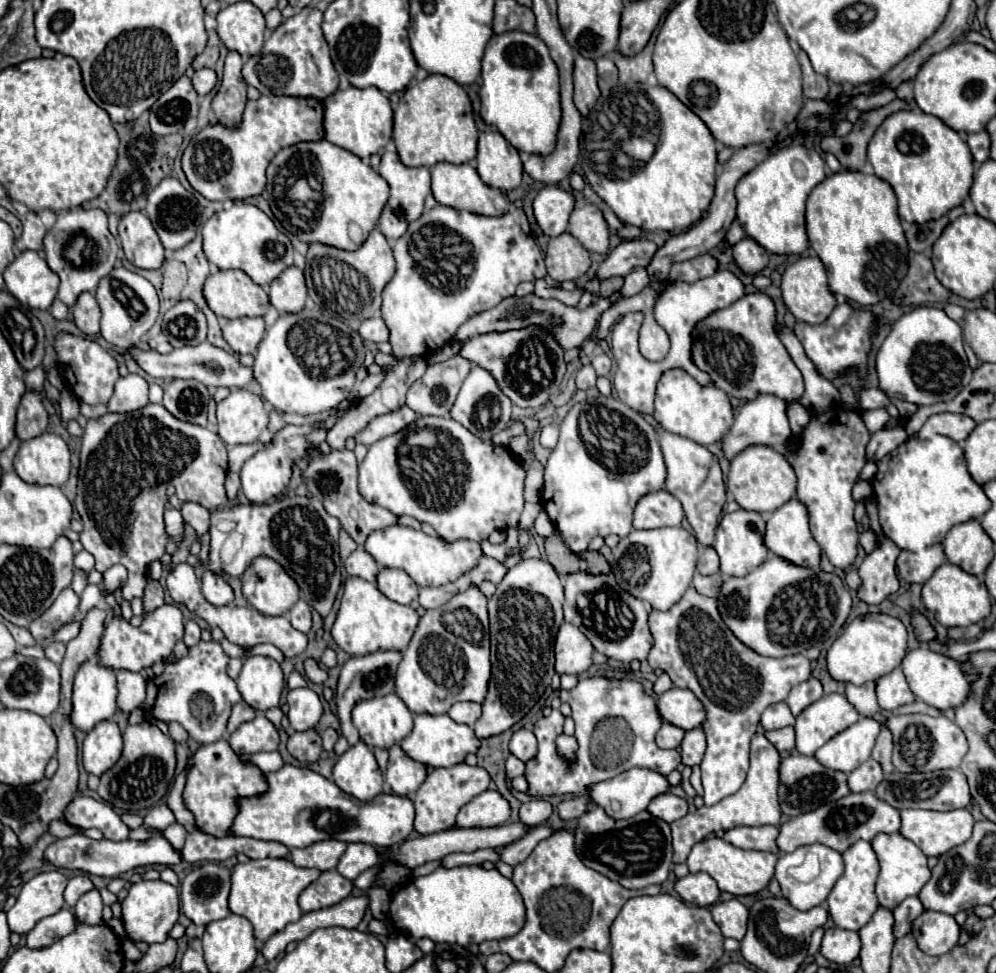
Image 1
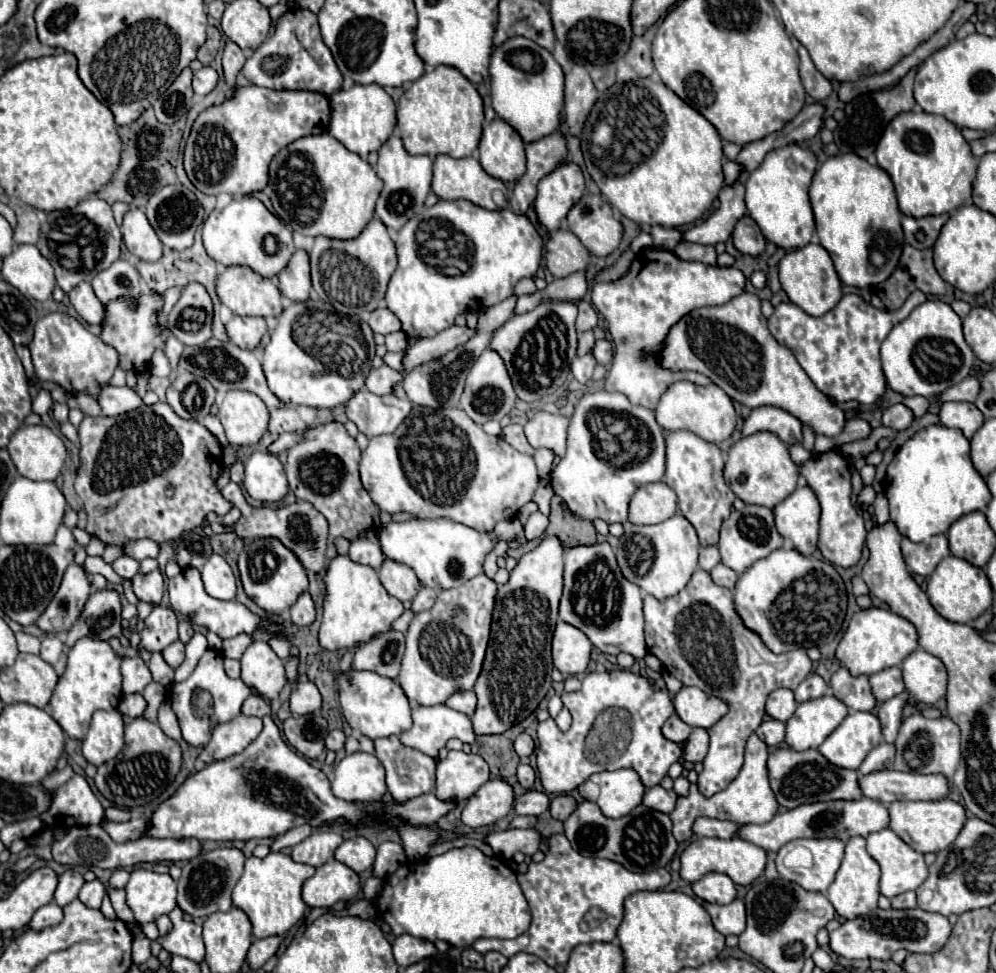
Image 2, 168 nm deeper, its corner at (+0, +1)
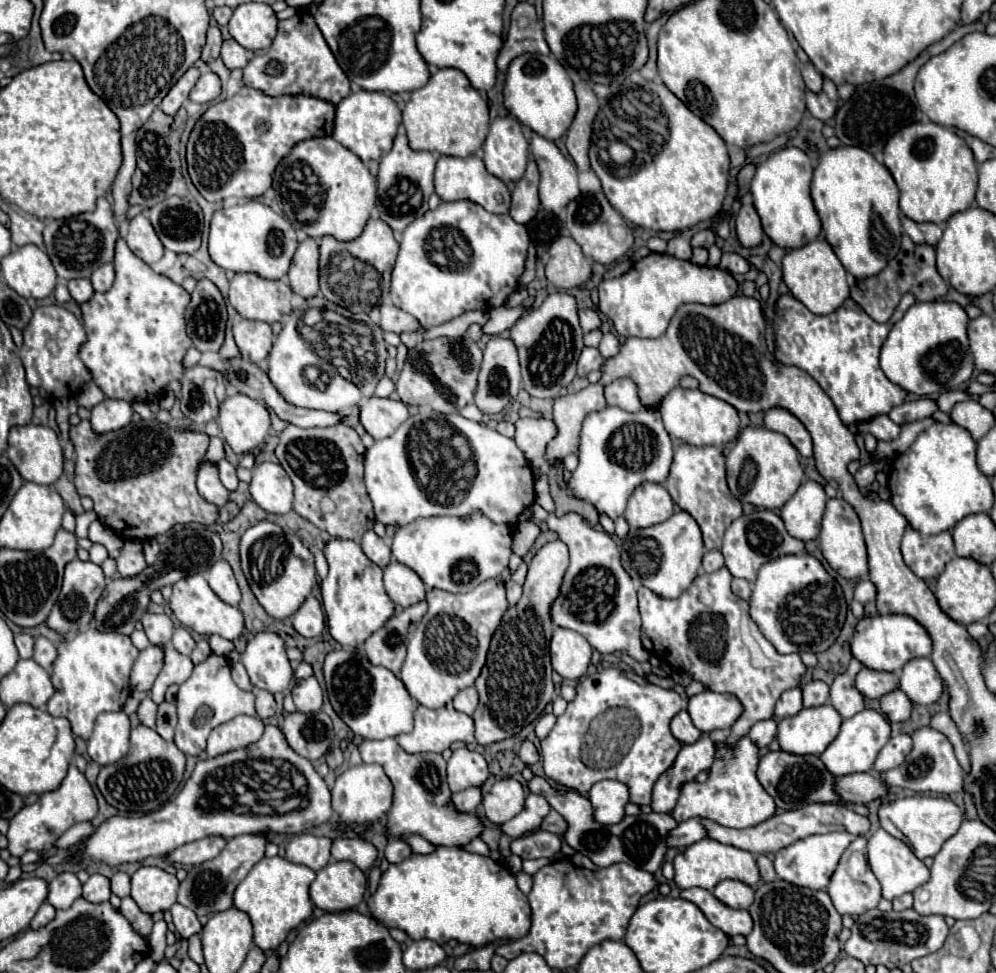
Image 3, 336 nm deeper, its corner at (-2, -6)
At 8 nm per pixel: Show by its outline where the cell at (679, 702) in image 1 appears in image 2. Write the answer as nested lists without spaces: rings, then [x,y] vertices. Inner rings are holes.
[[[683,686],[675,694],[673,704],[675,704],[675,712],[679,714],[679,718],[693,728],[695,726],[711,728],[729,710],[729,706],[721,698],[709,696],[695,686]]]

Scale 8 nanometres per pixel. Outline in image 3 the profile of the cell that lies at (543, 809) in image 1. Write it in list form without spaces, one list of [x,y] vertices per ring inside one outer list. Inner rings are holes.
[[[529,793],[527,799],[525,799],[525,807],[519,815],[515,815],[513,819],[509,819],[507,823],[501,825],[503,833],[509,835],[509,837],[521,837],[525,833],[531,833],[531,831],[537,831],[539,825],[541,825],[541,819],[551,811],[551,805],[547,803],[545,797],[541,795],[535,795],[535,793]]]

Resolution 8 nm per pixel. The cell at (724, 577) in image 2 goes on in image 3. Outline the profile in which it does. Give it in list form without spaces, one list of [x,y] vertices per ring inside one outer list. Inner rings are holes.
[[[733,579],[731,581],[731,589],[733,589],[733,593],[737,595],[737,597],[741,597],[741,599],[749,599],[751,597],[751,585],[745,581],[745,579]]]

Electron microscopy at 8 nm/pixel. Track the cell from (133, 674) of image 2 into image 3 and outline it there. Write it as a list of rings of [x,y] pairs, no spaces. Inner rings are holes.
[[[149,645],[139,653],[137,661],[131,669],[131,689],[133,691],[151,691],[155,677],[159,675],[163,665],[163,649]]]

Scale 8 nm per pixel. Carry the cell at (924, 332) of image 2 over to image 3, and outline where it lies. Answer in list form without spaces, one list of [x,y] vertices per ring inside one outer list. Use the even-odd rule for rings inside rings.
[[[929,301],[929,303],[915,303],[901,321],[897,321],[887,337],[887,341],[881,347],[881,369],[885,377],[905,389],[907,393],[927,397],[927,395],[937,395],[937,393],[947,393],[953,389],[959,389],[965,385],[975,369],[973,355],[969,351],[967,343],[967,323],[969,317],[959,307],[957,303],[947,303],[947,301]]]

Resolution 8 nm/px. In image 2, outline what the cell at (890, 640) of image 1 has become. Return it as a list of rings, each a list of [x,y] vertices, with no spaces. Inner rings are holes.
[[[867,608],[859,610],[843,634],[837,646],[839,662],[849,668],[851,674],[875,674],[891,666],[901,666],[901,662],[919,646],[917,628],[903,616],[885,610],[885,608]]]

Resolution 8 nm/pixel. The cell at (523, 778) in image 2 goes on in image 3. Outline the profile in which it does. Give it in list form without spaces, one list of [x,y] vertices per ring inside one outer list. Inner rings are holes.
[[[533,777],[527,781],[527,789],[531,793],[543,795],[549,805],[563,815],[567,821],[567,831],[563,835],[565,843],[573,847],[577,853],[589,857],[597,867],[609,867],[613,863],[627,863],[637,869],[655,873],[665,859],[667,853],[667,837],[677,827],[677,821],[667,813],[649,813],[649,815],[637,815],[637,817],[625,817],[621,823],[615,825],[601,825],[593,819],[593,807],[587,797],[581,797],[577,791],[563,791],[563,789],[551,789],[547,779]]]

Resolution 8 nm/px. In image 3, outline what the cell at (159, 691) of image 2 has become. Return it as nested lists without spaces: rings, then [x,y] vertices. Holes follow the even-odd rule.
[[[165,645],[163,647],[163,653],[165,653],[165,665],[159,673],[159,677],[155,679],[153,683],[153,689],[151,689],[151,699],[159,705],[163,703],[163,695],[167,691],[169,685],[173,683],[183,683],[189,679],[191,671],[193,671],[193,663],[189,657],[177,653],[177,649],[173,649],[171,645]]]

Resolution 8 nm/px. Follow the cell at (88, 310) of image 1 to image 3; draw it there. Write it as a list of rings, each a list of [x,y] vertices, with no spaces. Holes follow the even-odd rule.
[[[85,279],[85,281],[69,281],[67,287],[69,287],[71,297],[77,301],[77,305],[87,303],[87,301],[93,297],[93,293],[95,293],[89,279]]]

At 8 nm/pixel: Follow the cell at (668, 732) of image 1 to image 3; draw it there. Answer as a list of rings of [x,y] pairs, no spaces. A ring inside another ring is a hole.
[[[685,709],[673,717],[673,721],[671,721],[671,733],[683,745],[695,743],[701,737],[701,731],[691,723],[691,719],[689,719],[689,715],[687,715]]]

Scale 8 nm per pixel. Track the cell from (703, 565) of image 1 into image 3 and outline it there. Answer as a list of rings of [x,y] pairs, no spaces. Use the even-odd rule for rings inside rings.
[[[707,551],[703,555],[703,571],[705,573],[719,571],[721,567],[723,567],[723,555],[721,555],[721,551]]]

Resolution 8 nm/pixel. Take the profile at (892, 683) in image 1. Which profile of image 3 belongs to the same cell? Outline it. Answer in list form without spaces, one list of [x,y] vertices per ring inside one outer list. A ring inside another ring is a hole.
[[[861,669],[855,679],[857,689],[869,699],[881,699],[883,695],[899,689],[899,677],[895,673],[877,673],[873,669]]]

